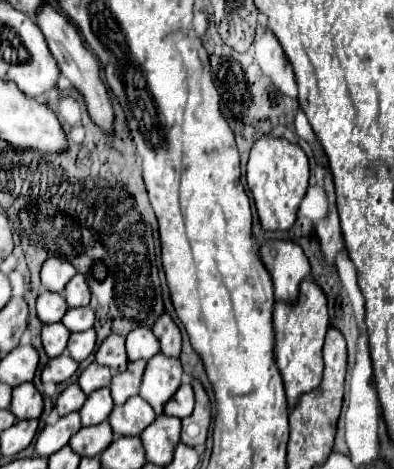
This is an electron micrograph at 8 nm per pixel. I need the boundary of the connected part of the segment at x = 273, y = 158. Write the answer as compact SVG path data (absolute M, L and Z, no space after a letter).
M262 135L258 143L254 143L246 165L246 181L254 195L254 203L264 231L286 231L294 225L298 205L308 189L308 177L308 157L300 145L290 143L286 137L272 135Z

